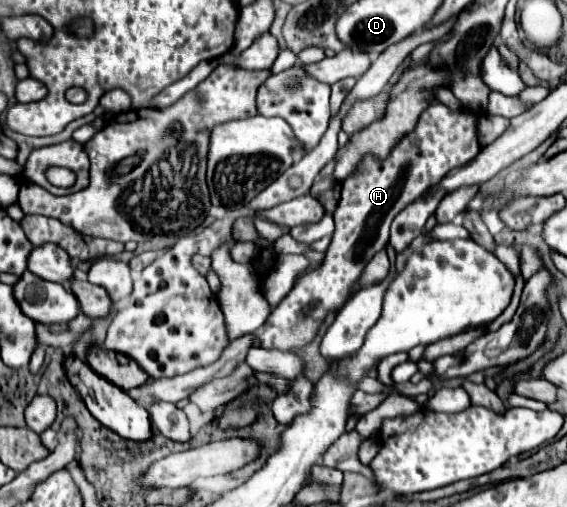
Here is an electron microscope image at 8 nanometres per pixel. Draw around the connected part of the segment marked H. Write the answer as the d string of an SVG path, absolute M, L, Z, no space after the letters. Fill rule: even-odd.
M435 101L421 115L415 131L403 137L385 161L365 157L359 175L349 177L341 187L341 199L335 209L335 233L323 265L303 277L271 311L261 333L263 347L289 351L309 343L325 315L333 309L341 309L349 301L349 293L367 261L371 261L371 257L387 245L389 225L395 215L415 201L425 189L437 185L447 171L475 159L479 151L477 115L471 111L451 111L443 103Z

